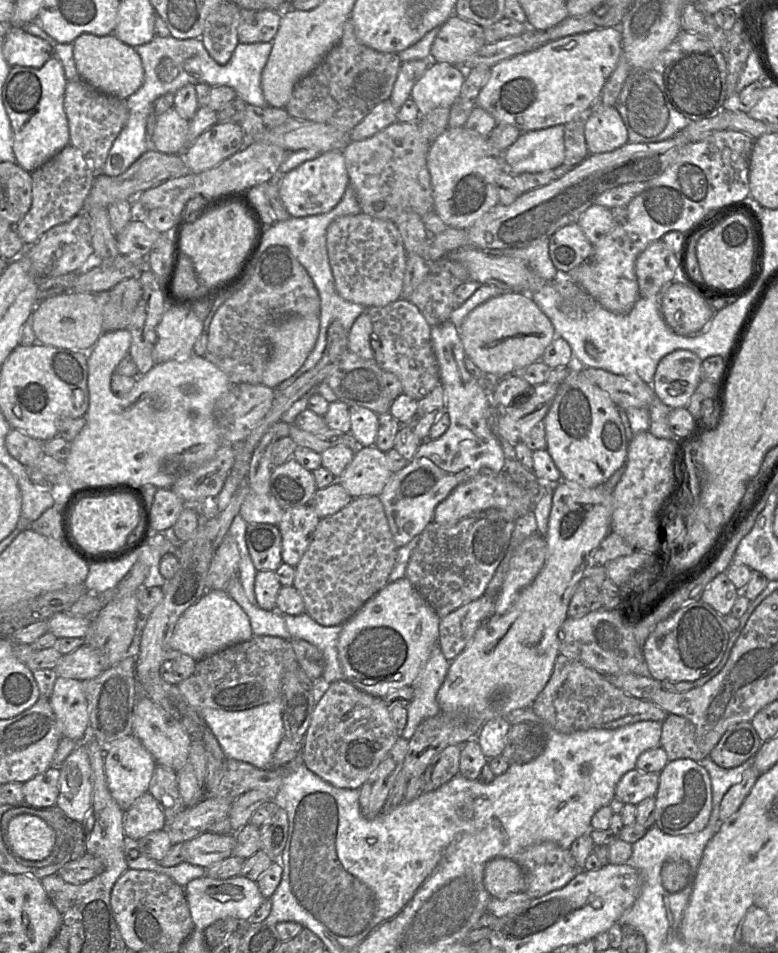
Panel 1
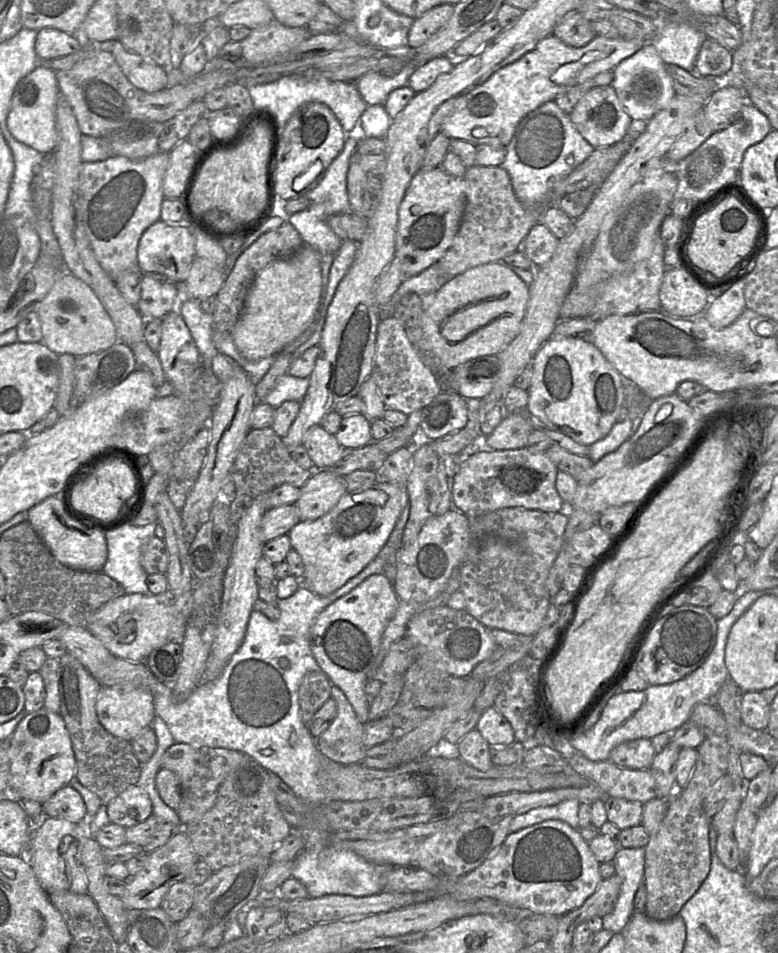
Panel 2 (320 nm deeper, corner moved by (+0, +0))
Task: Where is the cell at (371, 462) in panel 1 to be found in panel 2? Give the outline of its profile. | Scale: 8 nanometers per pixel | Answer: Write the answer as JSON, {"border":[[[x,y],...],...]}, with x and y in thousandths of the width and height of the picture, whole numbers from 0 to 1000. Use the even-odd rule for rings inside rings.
{"border":[[[406,493],[386,515],[378,530],[387,547],[401,547],[418,540],[446,517],[442,501],[424,493]]]}

